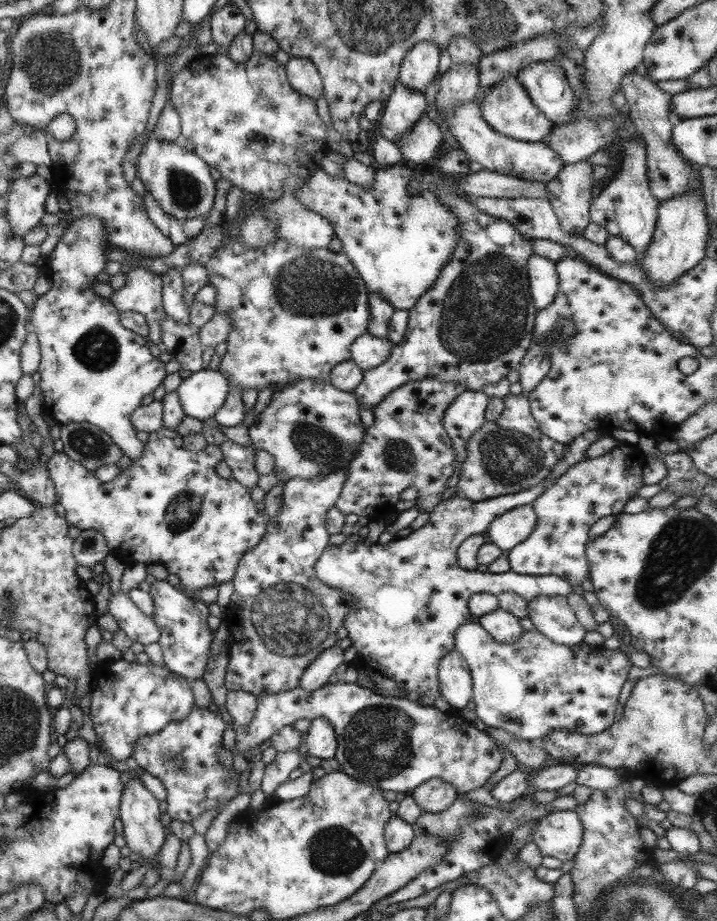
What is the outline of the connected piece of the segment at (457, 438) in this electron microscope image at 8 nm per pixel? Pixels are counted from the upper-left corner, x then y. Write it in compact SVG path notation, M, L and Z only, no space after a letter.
M464 390L444 412L442 423L459 464L462 464L466 456L467 441L486 421L484 412L489 399L480 390Z

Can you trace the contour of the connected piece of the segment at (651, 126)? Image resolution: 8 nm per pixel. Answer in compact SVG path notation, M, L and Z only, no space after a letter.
M629 72L627 76L621 76L620 91L623 92L627 108L629 108L628 119L632 122L635 130L643 138L642 143L646 150L646 176L647 186L654 197L660 201L669 200L677 194L684 194L691 191L695 183L700 183L697 178L696 167L686 162L676 148L672 145L670 132L674 123L669 112L670 95L661 91L648 78L643 78L635 72Z

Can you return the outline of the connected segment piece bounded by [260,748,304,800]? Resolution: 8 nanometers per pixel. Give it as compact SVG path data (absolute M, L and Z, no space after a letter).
M297 748L277 753L270 763L263 766L260 789L267 800L271 800L273 791L288 779L289 772L297 766L304 766L303 758L299 756Z

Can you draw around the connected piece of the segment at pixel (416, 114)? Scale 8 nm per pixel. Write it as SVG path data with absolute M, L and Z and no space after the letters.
M395 82L391 96L383 102L379 134L385 140L395 143L425 115L425 105L423 93Z

